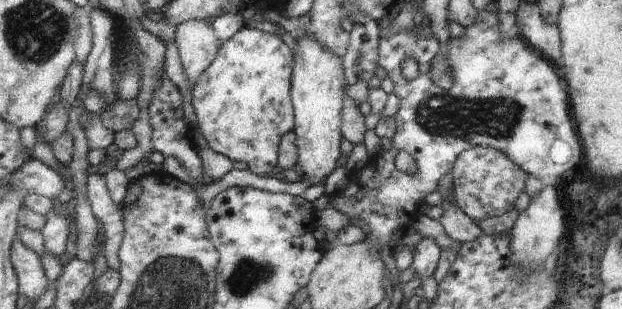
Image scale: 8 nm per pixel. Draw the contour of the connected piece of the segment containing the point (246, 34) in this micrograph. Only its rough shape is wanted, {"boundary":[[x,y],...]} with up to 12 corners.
{"boundary":[[243,26],[192,90],[209,148],[255,175],[295,129],[294,52]]}

